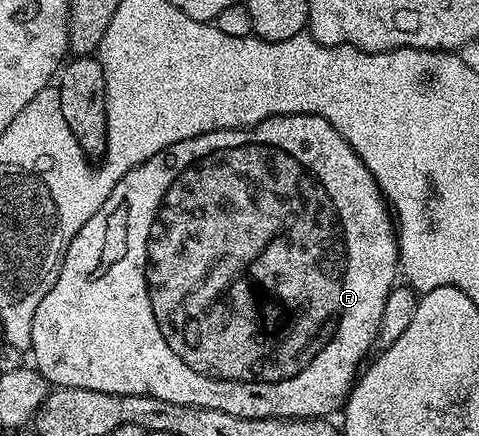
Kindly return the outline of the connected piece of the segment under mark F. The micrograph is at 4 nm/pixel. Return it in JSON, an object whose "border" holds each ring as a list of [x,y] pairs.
{"border":[[[274,115],[271,119],[264,119],[257,123],[255,127],[202,133],[198,137],[178,141],[174,145],[162,149],[162,153],[154,153],[154,157],[150,157],[150,161],[142,161],[142,165],[130,169],[130,173],[126,173],[126,177],[122,177],[122,181],[118,181],[118,185],[114,185],[114,189],[108,194],[106,201],[98,209],[98,213],[94,213],[94,217],[90,217],[90,221],[86,221],[86,225],[82,225],[82,229],[78,229],[74,241],[70,241],[70,245],[66,249],[60,272],[50,293],[46,293],[46,297],[42,297],[42,301],[38,301],[38,309],[34,309],[32,346],[30,348],[30,356],[32,355],[33,360],[31,359],[31,362],[40,372],[40,376],[53,388],[77,387],[78,389],[94,389],[102,393],[162,397],[162,401],[178,401],[178,405],[198,405],[206,409],[222,409],[222,413],[234,413],[234,417],[250,417],[251,419],[319,419],[328,417],[333,414],[331,411],[339,412],[343,408],[344,400],[347,399],[352,384],[358,378],[358,368],[369,358],[368,350],[373,350],[378,333],[378,321],[382,321],[382,308],[386,305],[386,297],[398,283],[399,257],[400,249],[398,235],[394,230],[394,219],[390,214],[390,207],[384,194],[380,192],[380,186],[376,184],[370,169],[366,169],[366,165],[358,157],[358,153],[354,153],[354,149],[344,140],[342,133],[338,133],[338,129],[334,129],[334,125],[330,125],[330,121],[317,115]]]}

